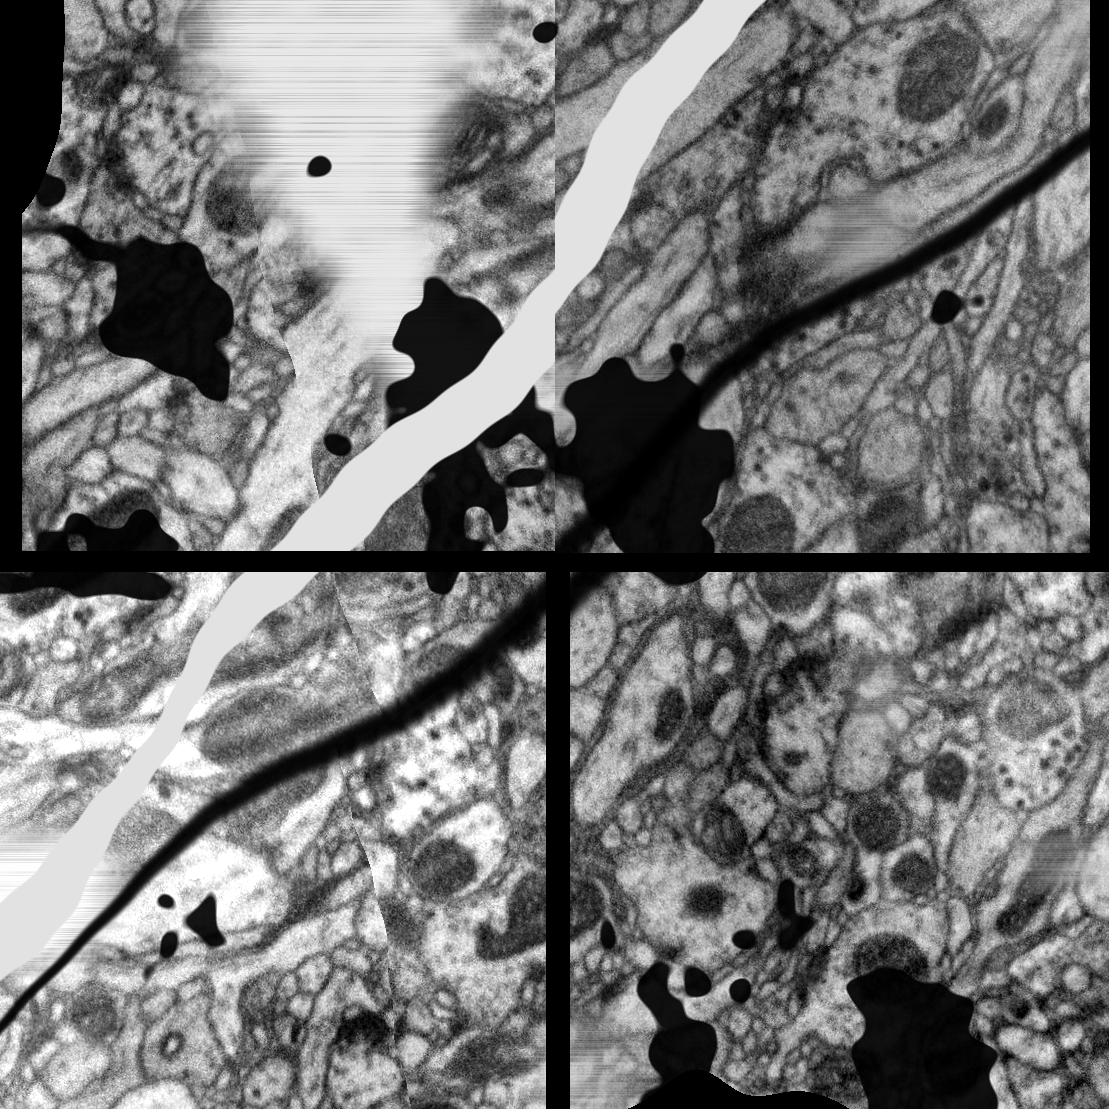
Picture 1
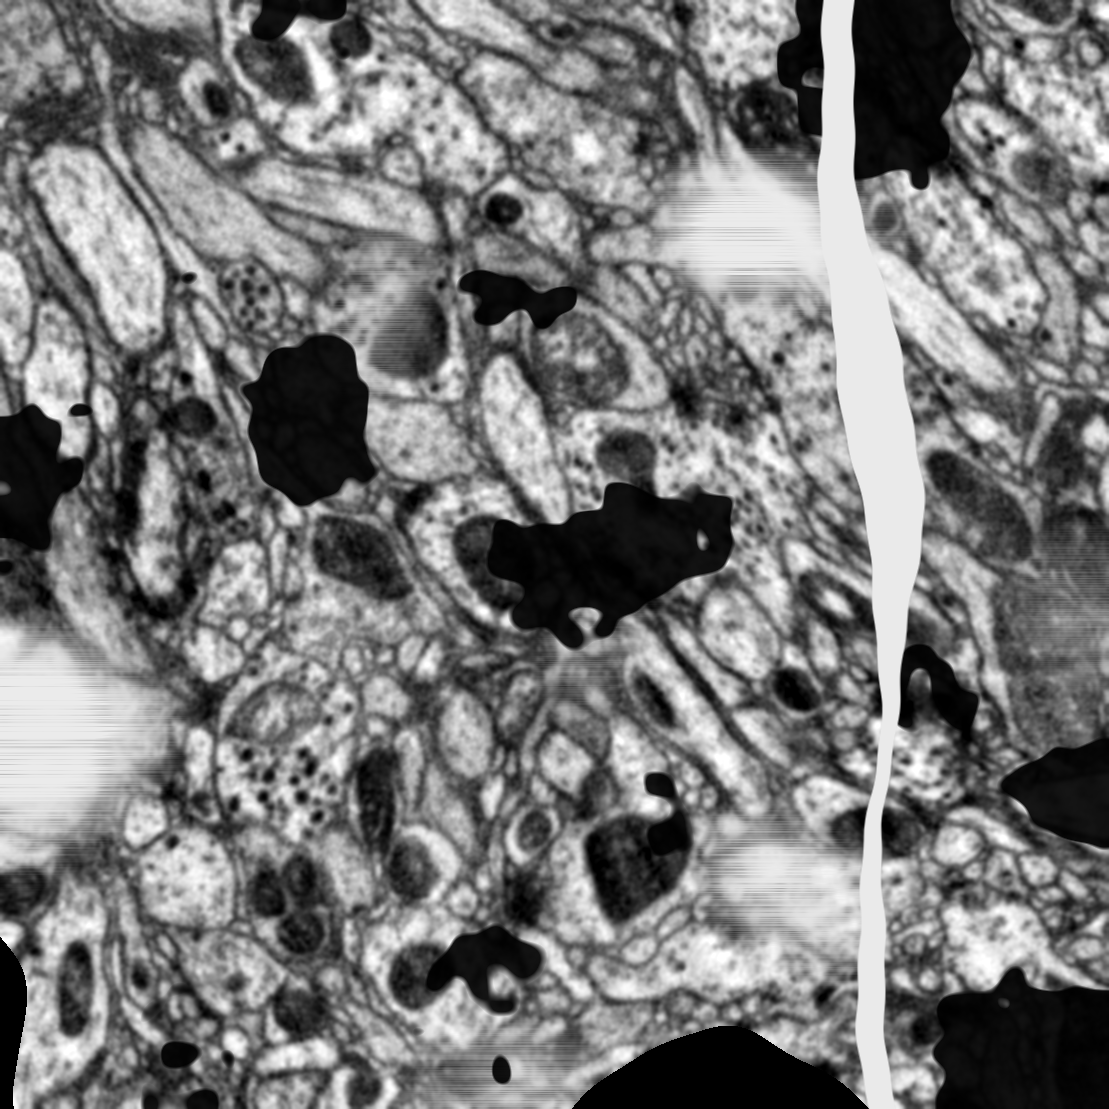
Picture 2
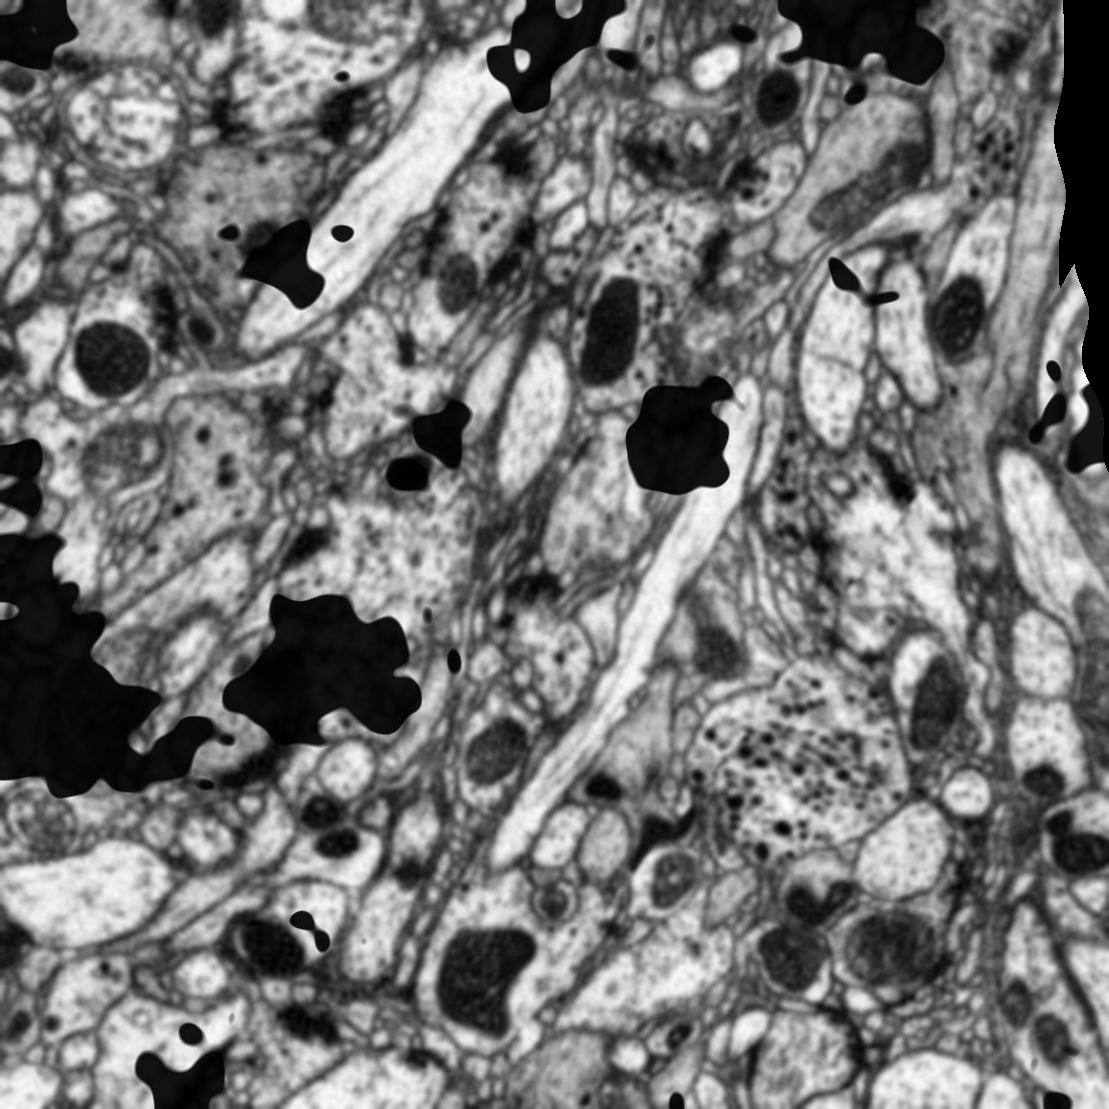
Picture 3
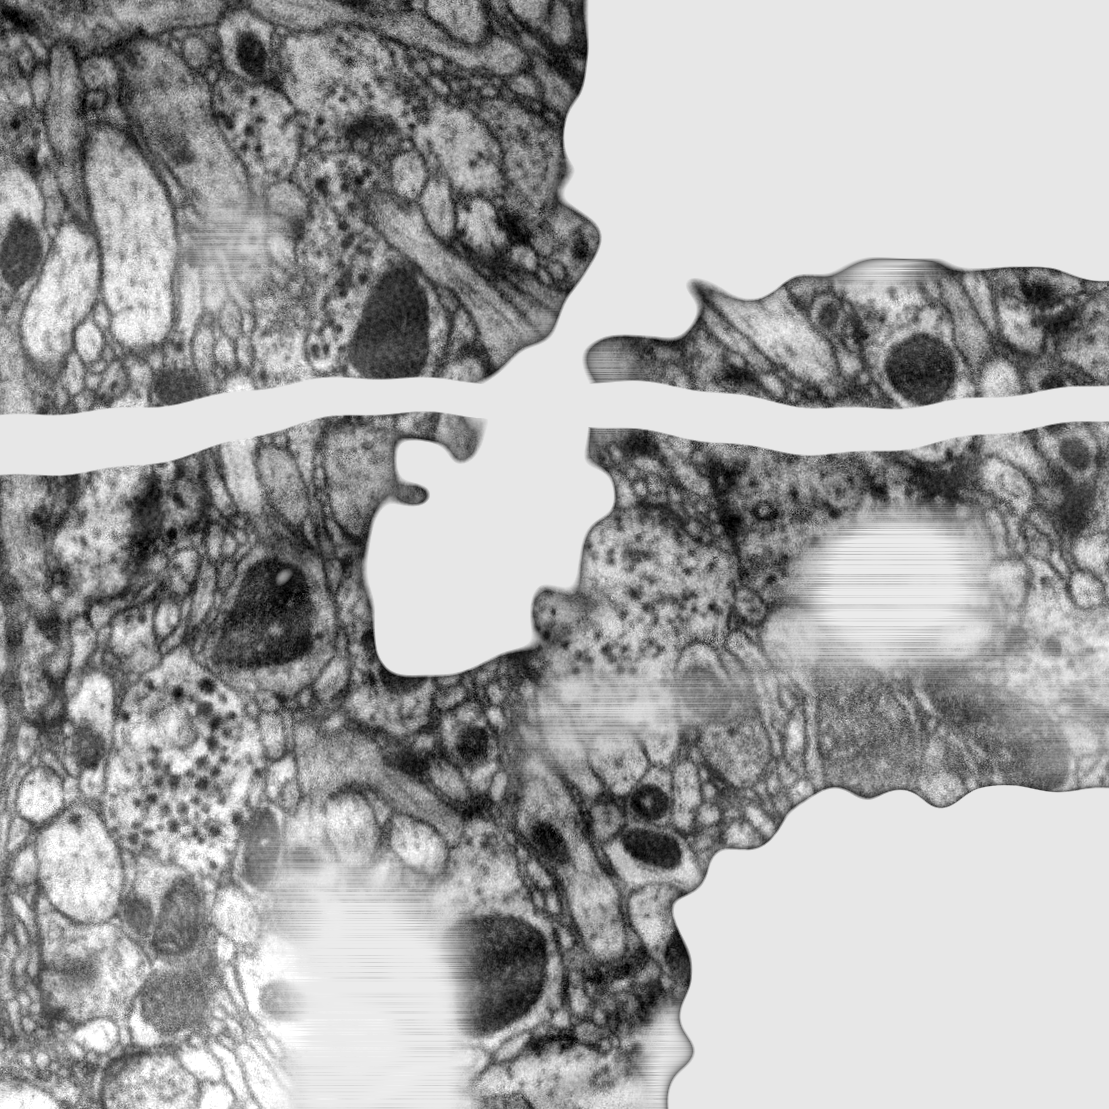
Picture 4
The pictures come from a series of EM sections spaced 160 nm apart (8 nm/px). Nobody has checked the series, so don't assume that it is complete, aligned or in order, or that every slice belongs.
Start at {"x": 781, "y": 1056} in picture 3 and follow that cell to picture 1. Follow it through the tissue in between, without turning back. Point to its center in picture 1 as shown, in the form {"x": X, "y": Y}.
{"x": 1039, "y": 1092}

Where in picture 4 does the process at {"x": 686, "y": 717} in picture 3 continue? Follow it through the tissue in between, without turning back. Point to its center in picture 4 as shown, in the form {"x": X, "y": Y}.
{"x": 274, "y": 739}

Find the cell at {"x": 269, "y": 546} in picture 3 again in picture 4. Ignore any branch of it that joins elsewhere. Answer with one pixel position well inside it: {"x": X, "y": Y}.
{"x": 746, "y": 604}

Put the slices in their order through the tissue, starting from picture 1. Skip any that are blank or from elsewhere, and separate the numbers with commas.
1, 2, 4, 3

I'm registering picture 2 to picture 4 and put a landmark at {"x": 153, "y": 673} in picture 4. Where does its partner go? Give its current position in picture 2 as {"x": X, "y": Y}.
{"x": 243, "y": 669}

